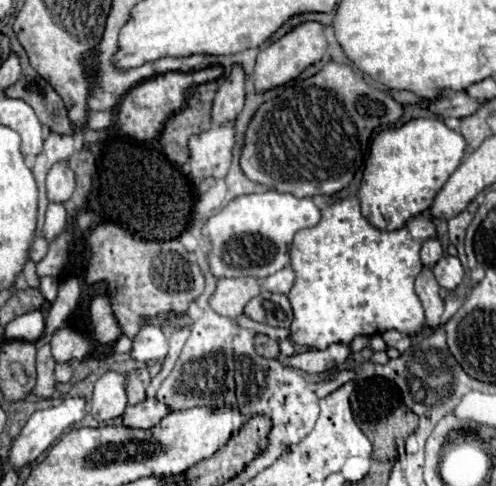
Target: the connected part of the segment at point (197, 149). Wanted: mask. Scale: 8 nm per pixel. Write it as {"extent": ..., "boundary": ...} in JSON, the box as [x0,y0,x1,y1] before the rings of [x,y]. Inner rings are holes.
{"extent":[188,125,234,179],"boundary":[[[214,125],[204,133],[192,135],[188,141],[190,177],[192,179],[226,177],[232,161],[232,147],[234,147],[232,125]]]}

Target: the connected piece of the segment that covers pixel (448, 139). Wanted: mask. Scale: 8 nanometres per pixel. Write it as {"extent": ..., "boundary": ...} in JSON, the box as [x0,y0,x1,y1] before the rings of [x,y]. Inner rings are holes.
{"extent":[358,117,464,229],"boundary":[[[420,117],[406,121],[402,127],[382,129],[370,145],[370,155],[362,173],[358,191],[362,215],[378,229],[400,229],[410,217],[428,211],[440,187],[460,165],[464,151],[464,137],[438,119]]]}

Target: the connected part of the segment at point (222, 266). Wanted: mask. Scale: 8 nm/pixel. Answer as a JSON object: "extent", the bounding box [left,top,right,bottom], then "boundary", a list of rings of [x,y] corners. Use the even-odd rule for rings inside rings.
{"extent":[202,191,320,279],"boundary":[[[262,191],[232,199],[220,213],[212,215],[202,229],[210,239],[208,267],[214,277],[256,277],[264,279],[288,265],[288,247],[296,231],[314,227],[320,221],[320,209],[310,197],[294,197],[290,193]]]}

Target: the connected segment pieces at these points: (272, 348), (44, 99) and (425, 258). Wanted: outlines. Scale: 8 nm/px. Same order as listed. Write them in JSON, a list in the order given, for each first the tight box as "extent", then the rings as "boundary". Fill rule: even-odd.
[{"extent":[254,335,280,359],"boundary":[[[256,335],[254,347],[256,347],[256,351],[258,351],[260,355],[264,355],[264,357],[268,357],[268,359],[276,359],[278,353],[280,353],[278,341],[274,341],[274,339],[266,337],[266,335]]]},{"extent":[4,77,76,135],"boundary":[[[20,77],[4,91],[8,97],[24,99],[38,115],[38,119],[52,131],[74,135],[76,129],[68,117],[68,109],[60,95],[42,77]]]},{"extent":[420,239,444,267],"boundary":[[[426,239],[424,243],[422,243],[422,249],[420,249],[420,259],[422,259],[422,263],[426,265],[426,267],[432,267],[440,257],[444,255],[444,251],[442,251],[442,247],[440,247],[440,241],[438,239]]]}]

